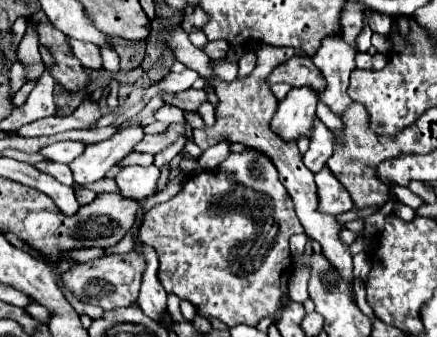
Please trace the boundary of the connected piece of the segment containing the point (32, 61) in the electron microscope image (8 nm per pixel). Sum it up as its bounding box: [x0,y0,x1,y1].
[17,17,43,79]

